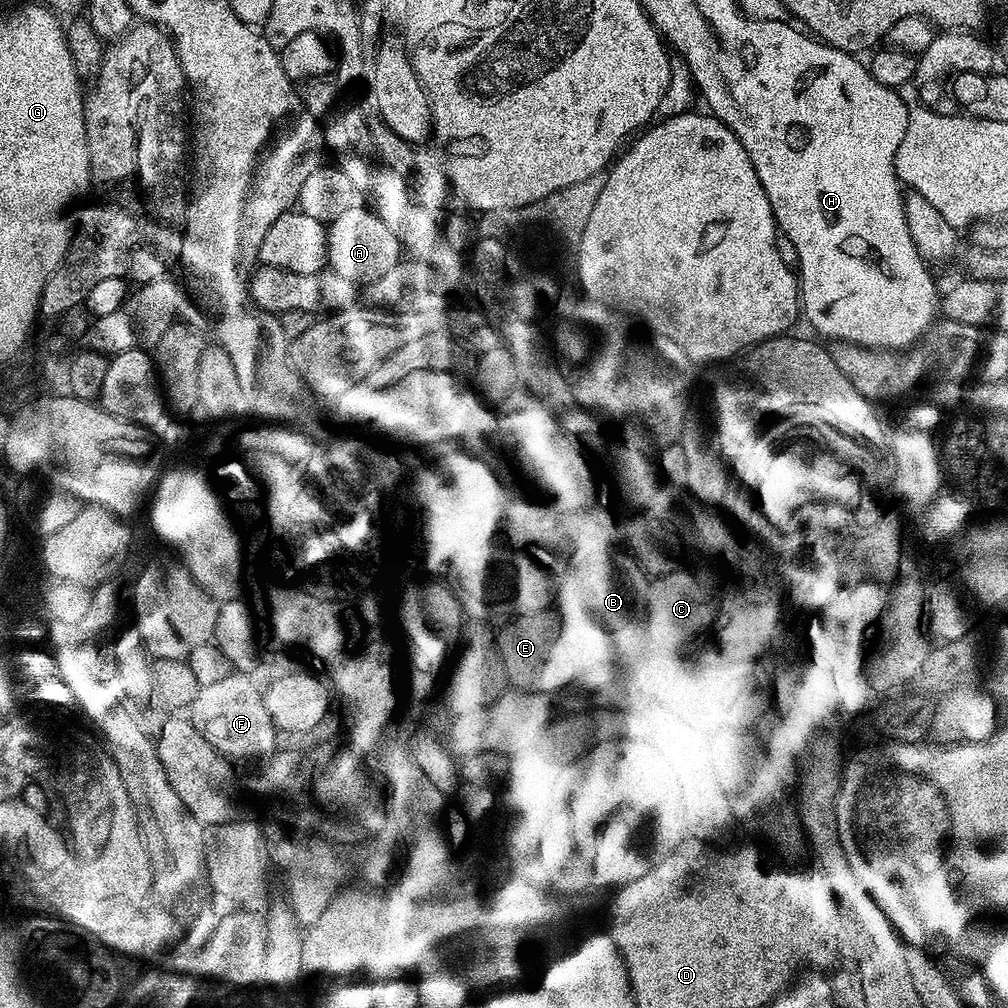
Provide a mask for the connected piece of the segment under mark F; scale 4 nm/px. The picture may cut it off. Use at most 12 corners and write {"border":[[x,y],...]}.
{"border":[[233,671],[186,710],[229,761],[277,747],[253,677]]}

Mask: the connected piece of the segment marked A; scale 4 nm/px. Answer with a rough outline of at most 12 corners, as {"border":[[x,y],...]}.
{"border":[[363,203],[327,225],[327,267],[358,286],[402,259]]}

